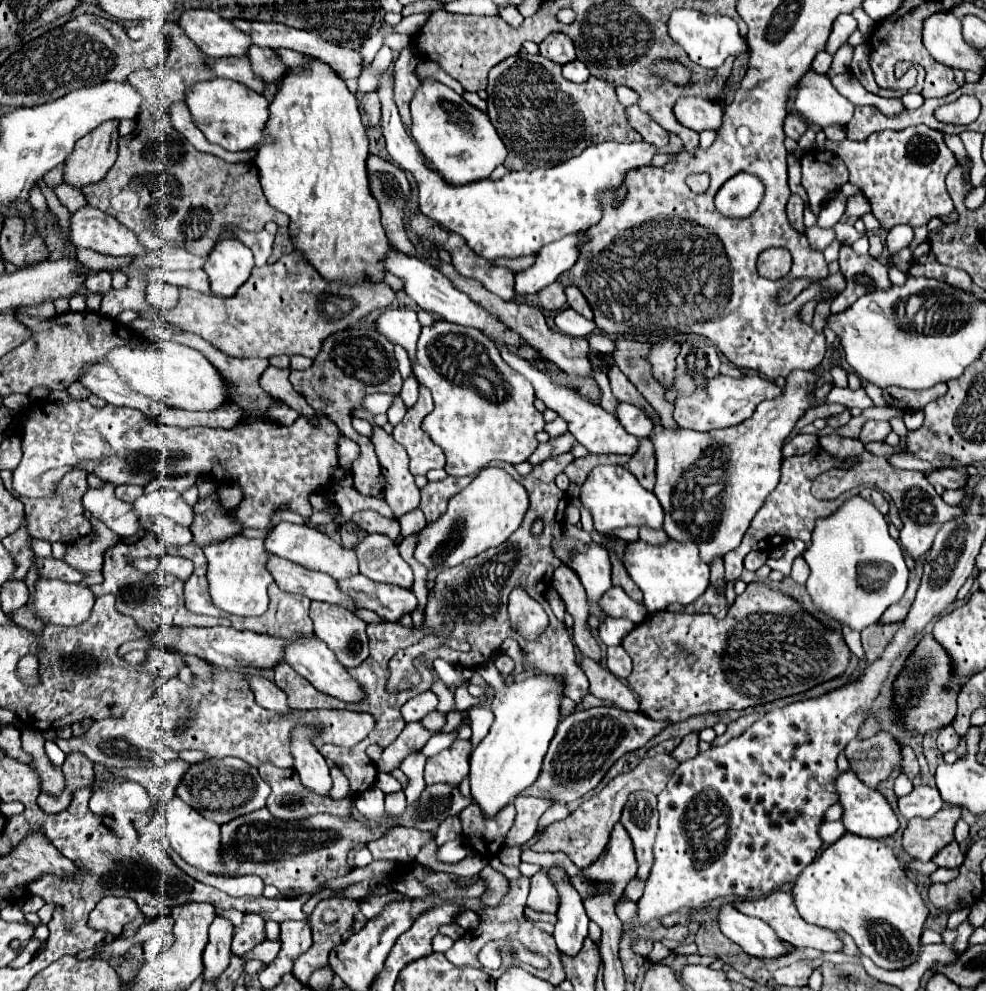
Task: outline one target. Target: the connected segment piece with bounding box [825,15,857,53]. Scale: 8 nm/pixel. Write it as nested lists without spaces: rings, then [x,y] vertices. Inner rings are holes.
[[[839,15],[833,23],[833,31],[829,35],[829,41],[825,45],[825,51],[835,53],[845,41],[847,37],[857,29],[857,19],[853,15]]]

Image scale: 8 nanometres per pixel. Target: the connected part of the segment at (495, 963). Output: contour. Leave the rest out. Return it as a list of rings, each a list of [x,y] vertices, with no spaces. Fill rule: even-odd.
[[[491,941],[487,943],[481,951],[479,951],[479,961],[485,969],[499,969],[501,967],[501,955],[497,953],[497,947],[503,945],[503,943],[497,943],[497,941]]]

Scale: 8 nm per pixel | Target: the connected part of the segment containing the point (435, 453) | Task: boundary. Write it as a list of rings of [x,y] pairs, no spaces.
[[[419,385],[419,401],[413,409],[409,409],[403,421],[395,427],[393,437],[401,443],[411,457],[411,473],[425,475],[429,469],[445,467],[445,453],[431,441],[431,437],[421,429],[423,419],[433,411],[431,391]]]

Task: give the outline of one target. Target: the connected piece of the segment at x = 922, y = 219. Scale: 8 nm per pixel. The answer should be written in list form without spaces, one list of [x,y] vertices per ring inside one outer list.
[[[927,125],[907,127],[903,131],[879,131],[863,143],[853,143],[849,139],[835,143],[825,139],[825,149],[845,161],[851,173],[849,181],[863,191],[871,203],[871,213],[885,229],[899,223],[919,227],[955,209],[953,201],[945,201],[945,177],[957,165],[957,159],[945,145],[943,135]]]

